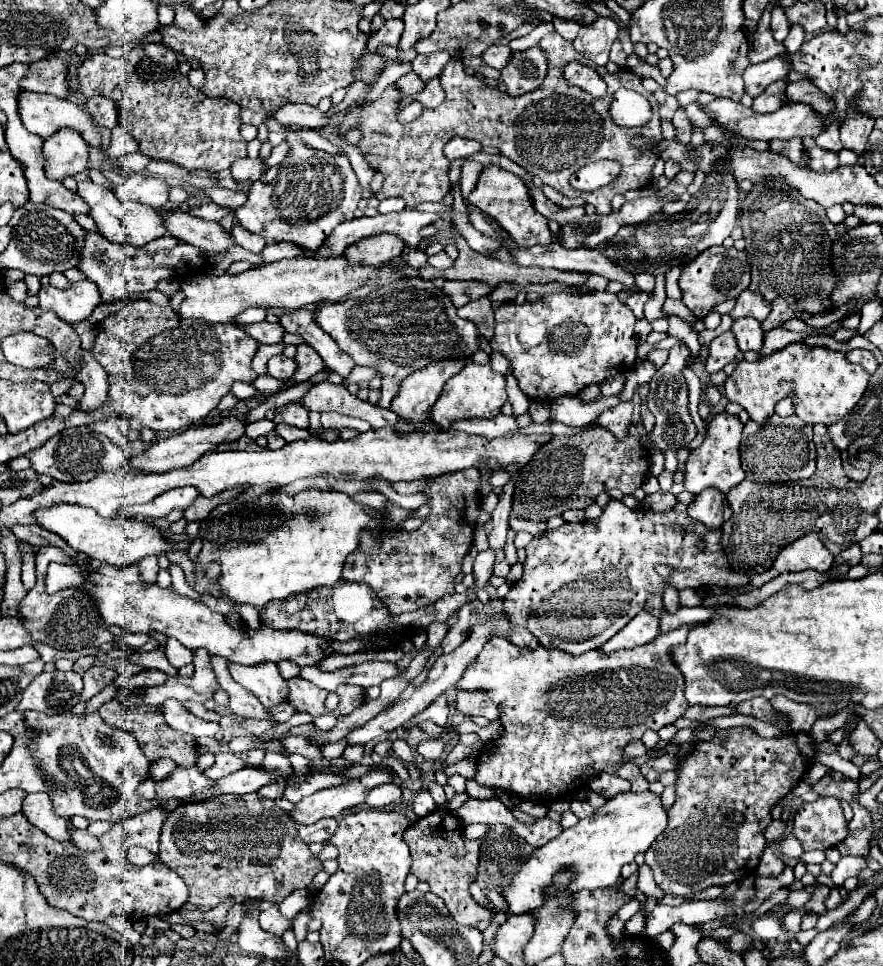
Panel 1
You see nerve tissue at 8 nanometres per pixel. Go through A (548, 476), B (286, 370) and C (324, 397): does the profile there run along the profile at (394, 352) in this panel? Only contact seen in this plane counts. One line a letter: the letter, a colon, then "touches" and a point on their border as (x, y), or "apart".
A: apart
B: apart
C: touches (383, 407)

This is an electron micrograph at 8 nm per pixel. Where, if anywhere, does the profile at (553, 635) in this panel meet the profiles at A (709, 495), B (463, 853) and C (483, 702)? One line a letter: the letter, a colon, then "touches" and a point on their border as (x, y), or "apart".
A: touches (690, 516)
B: apart
C: apart

